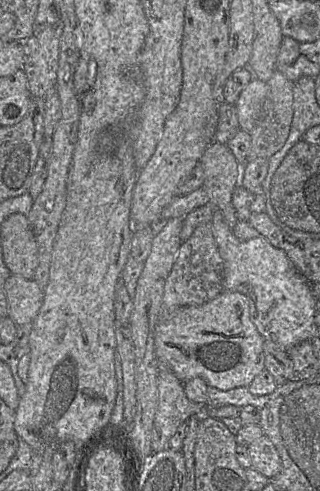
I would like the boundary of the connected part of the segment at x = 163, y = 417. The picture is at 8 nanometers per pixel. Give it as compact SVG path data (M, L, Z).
M158 361L158 403L152 429L152 452L157 453L167 449L169 439L175 434L178 427L183 422L186 422L190 416L198 417L200 415L200 418L211 416L218 419L226 417L236 418L239 415L240 409L233 405L209 408L207 404L190 401L185 394L183 383L176 378L170 369L166 368L165 365L161 365Z

